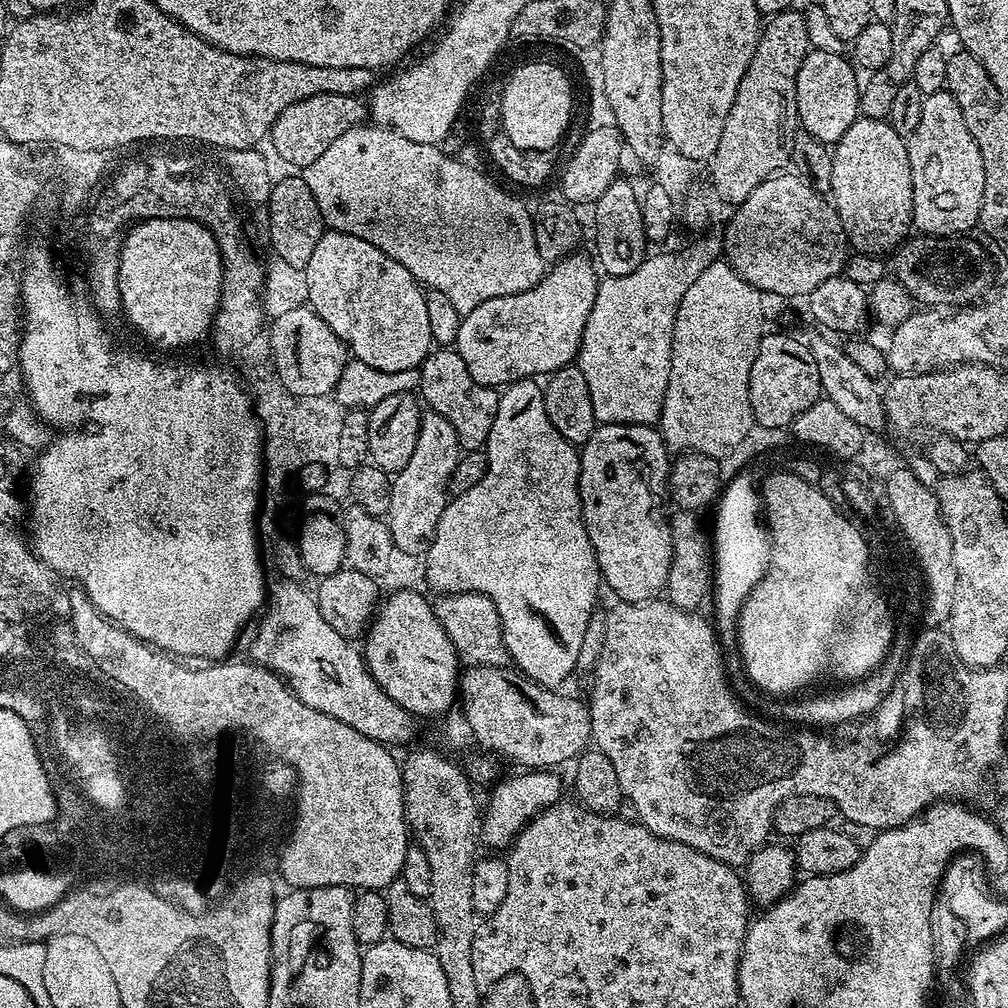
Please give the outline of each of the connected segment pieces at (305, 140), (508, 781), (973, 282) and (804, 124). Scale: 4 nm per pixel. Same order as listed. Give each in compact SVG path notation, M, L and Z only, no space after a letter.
M314 94L314 98L306 98L302 102L294 102L294 106L286 106L282 114L278 114L275 124L269 132L275 152L286 163L303 170L312 165L346 130L363 125L366 120L366 108L355 96L342 94Z
M520 770L517 771L517 776L508 776L504 781L501 779L499 783L491 789L492 793L488 796L488 804L486 800L486 807L482 812L482 823L480 825L480 835L483 843L489 844L489 849L501 850L507 849L512 841L516 839L516 835L523 830L530 821L533 820L544 808L548 808L555 804L557 800L561 799L562 792L560 792L560 780L552 770Z
M964 234L913 235L891 253L891 275L903 282L913 301L920 306L967 306L977 303L993 287L992 264L983 246L976 240L968 239L972 238Z
M810 50L802 62L802 70L798 70L798 90L796 101L798 102L799 127L808 131L814 138L829 146L835 146L850 130L850 126L860 116L860 90L861 81L856 81L858 75L853 61L847 55L839 56L830 54L826 50Z

